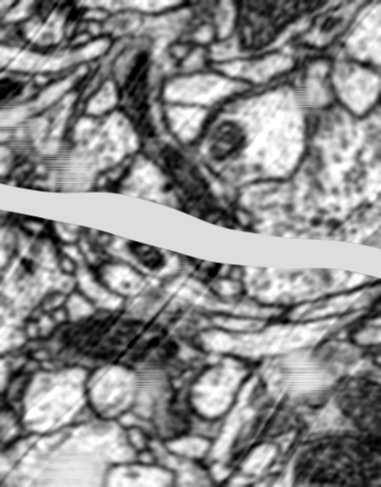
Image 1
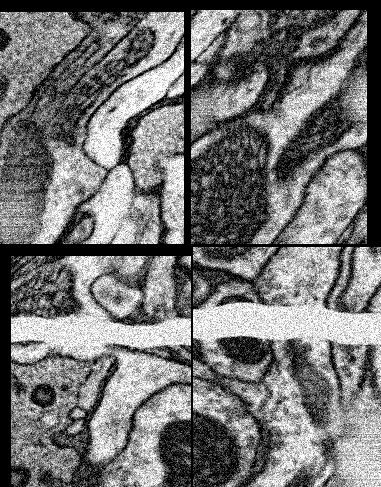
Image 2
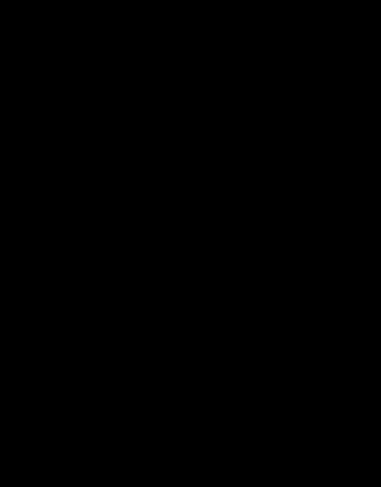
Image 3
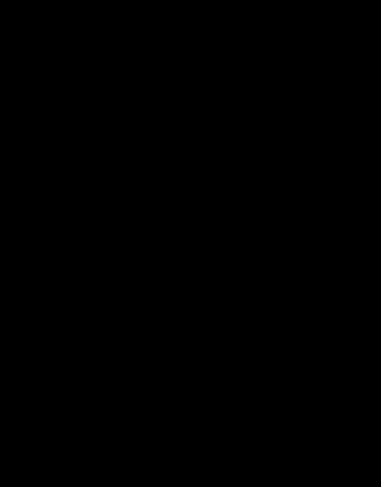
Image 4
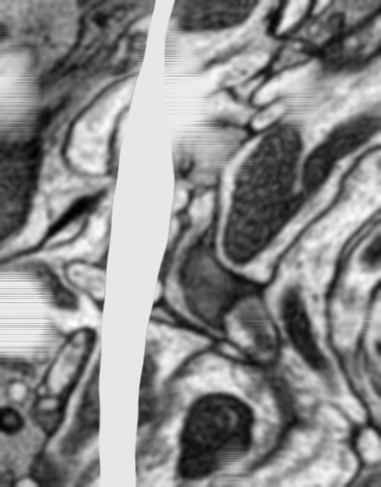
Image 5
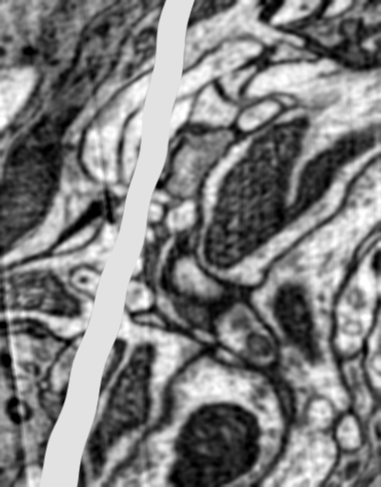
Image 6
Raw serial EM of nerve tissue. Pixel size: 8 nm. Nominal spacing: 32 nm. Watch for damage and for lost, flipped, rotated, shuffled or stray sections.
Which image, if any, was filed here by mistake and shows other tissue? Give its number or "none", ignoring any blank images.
1

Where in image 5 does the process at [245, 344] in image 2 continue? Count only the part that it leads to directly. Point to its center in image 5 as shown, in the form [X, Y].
[248, 319]

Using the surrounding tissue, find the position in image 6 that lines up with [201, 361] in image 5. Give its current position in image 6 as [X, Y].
[195, 368]

